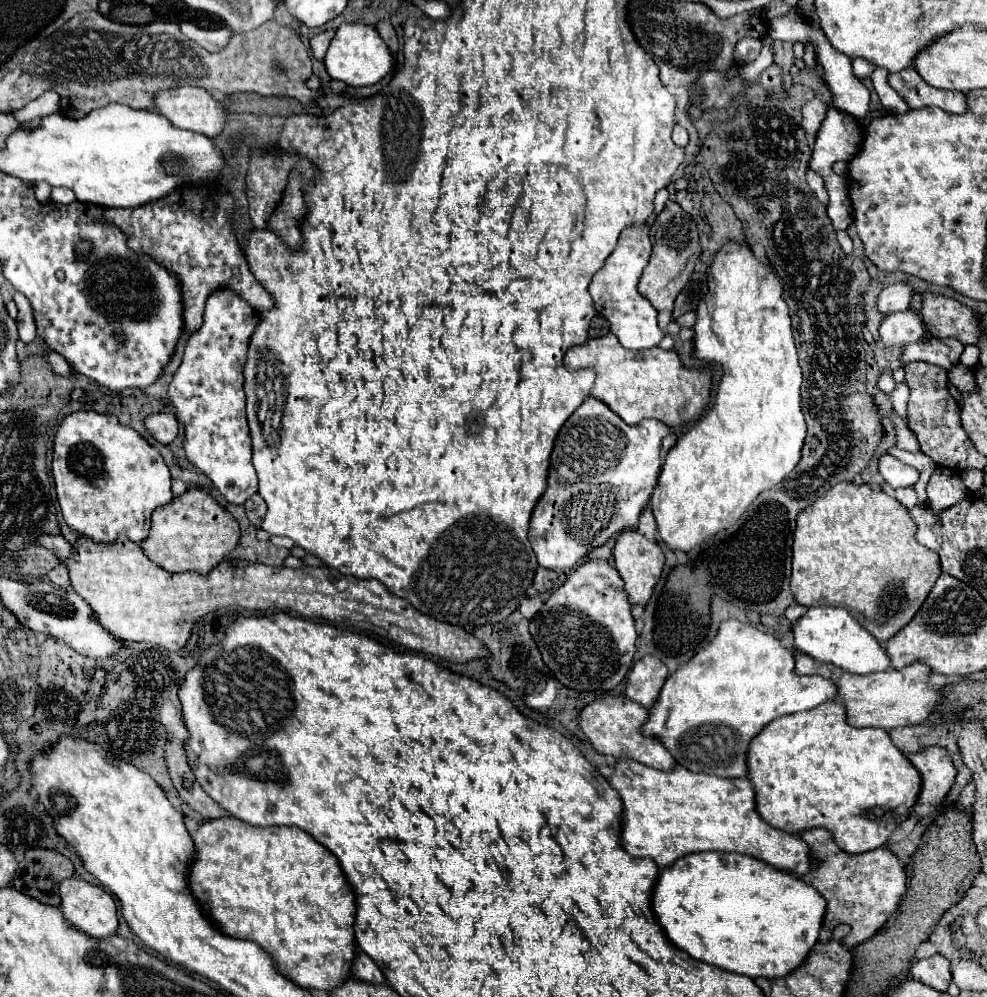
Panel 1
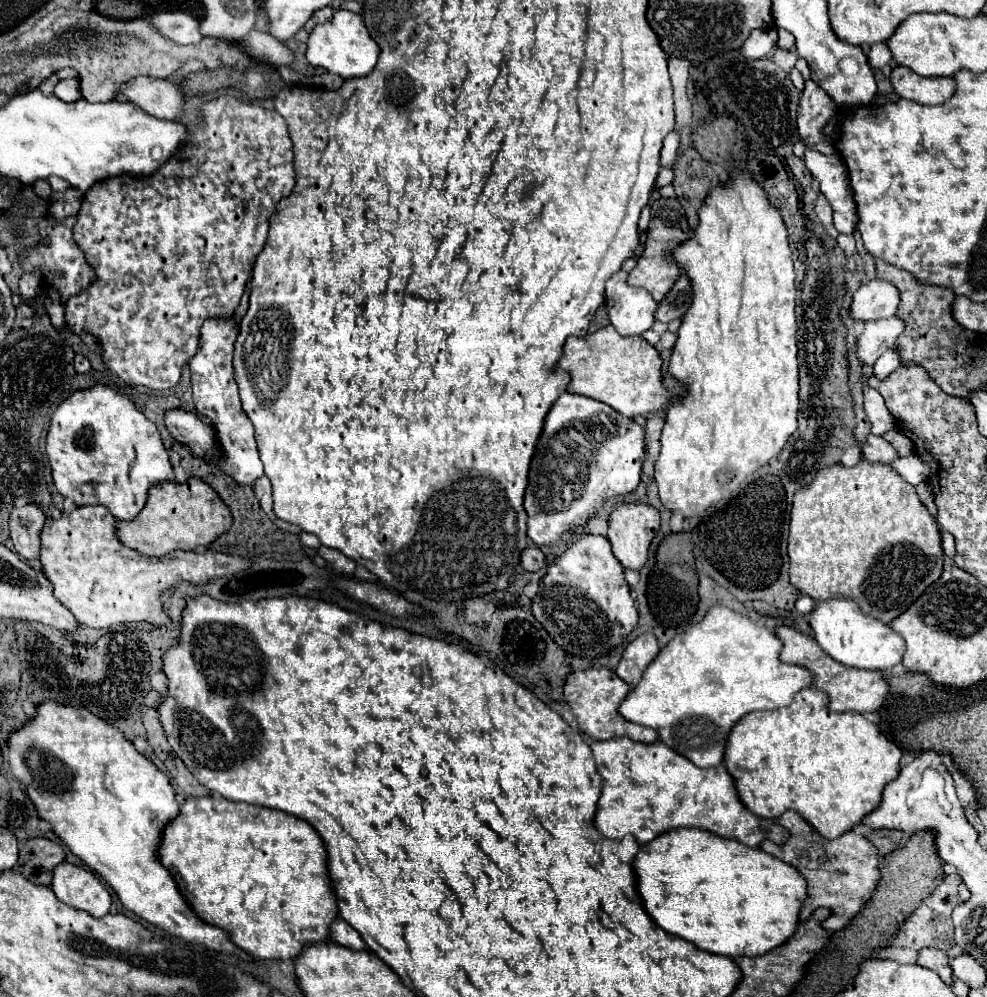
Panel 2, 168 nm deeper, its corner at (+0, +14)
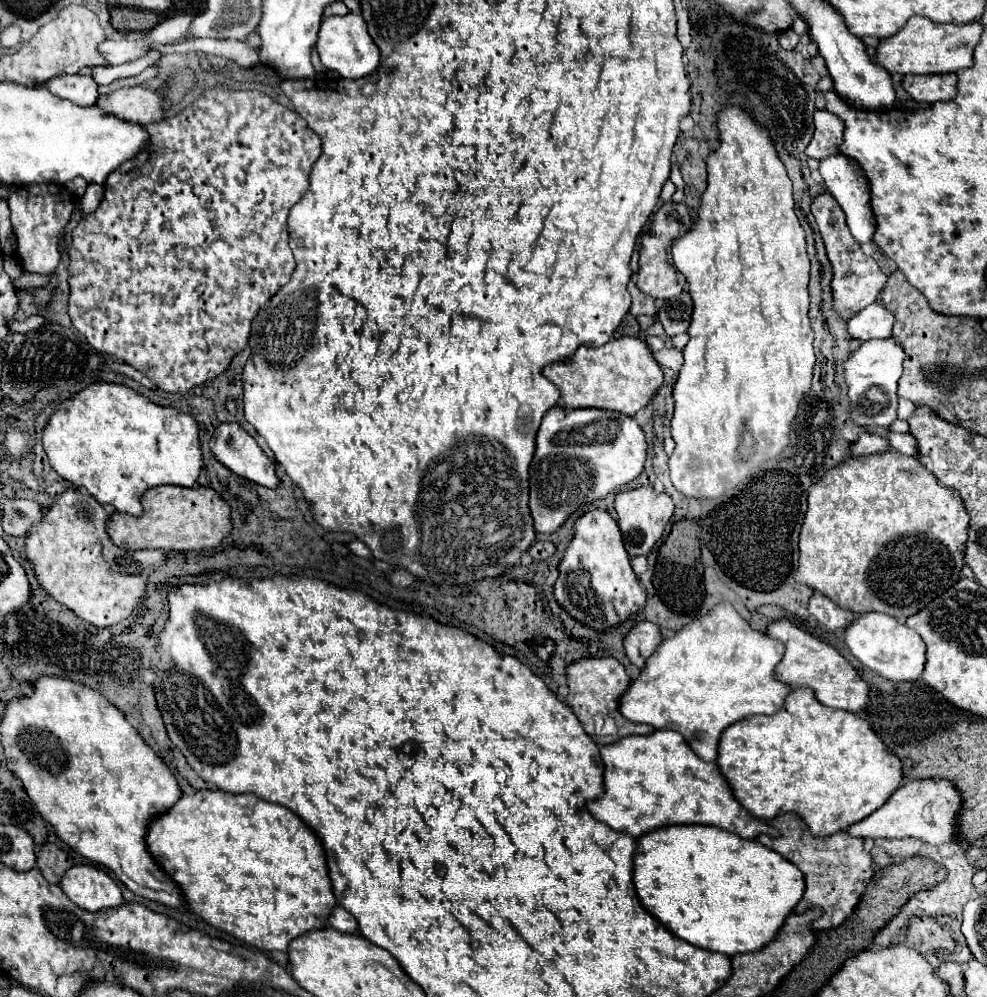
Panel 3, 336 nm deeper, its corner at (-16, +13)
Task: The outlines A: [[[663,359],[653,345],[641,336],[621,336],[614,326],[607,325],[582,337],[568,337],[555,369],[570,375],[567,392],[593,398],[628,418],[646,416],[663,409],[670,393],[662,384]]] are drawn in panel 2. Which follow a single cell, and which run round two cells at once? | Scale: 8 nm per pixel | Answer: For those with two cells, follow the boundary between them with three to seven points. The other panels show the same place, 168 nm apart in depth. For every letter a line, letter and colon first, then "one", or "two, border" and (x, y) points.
A: one

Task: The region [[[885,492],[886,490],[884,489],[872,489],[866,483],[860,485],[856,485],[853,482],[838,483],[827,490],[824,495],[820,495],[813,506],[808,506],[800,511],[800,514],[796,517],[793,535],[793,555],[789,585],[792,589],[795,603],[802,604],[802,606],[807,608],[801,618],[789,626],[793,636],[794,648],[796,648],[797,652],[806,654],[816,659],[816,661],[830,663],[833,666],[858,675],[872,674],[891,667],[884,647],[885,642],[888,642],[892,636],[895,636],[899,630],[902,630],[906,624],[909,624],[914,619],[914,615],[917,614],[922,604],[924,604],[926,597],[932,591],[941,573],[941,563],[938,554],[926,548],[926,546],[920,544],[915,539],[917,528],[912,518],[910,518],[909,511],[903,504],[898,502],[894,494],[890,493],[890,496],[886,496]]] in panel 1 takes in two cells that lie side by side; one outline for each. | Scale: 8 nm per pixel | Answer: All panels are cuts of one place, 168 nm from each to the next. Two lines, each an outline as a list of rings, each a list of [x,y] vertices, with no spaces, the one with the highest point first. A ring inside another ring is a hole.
[[[842,482],[820,495],[813,506],[800,511],[793,535],[789,582],[795,603],[807,609],[821,605],[845,608],[883,646],[914,619],[941,573],[938,554],[915,539],[917,528],[909,511],[894,494],[886,496],[885,492],[866,483]]]
[[[812,606],[796,623],[790,624],[794,648],[816,661],[830,663],[852,674],[866,675],[890,668],[886,649],[860,625],[849,610],[837,606]]]

